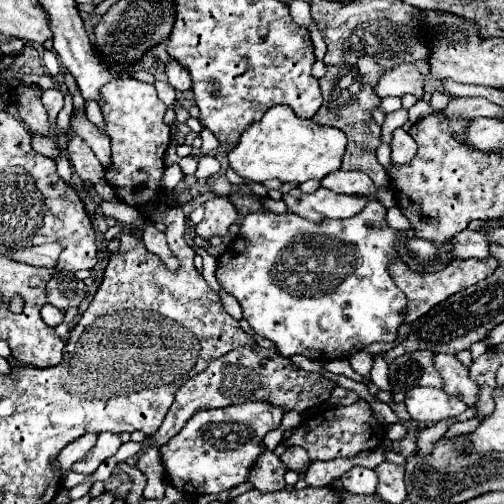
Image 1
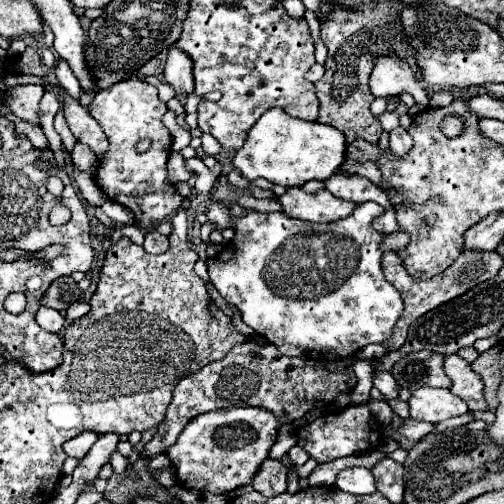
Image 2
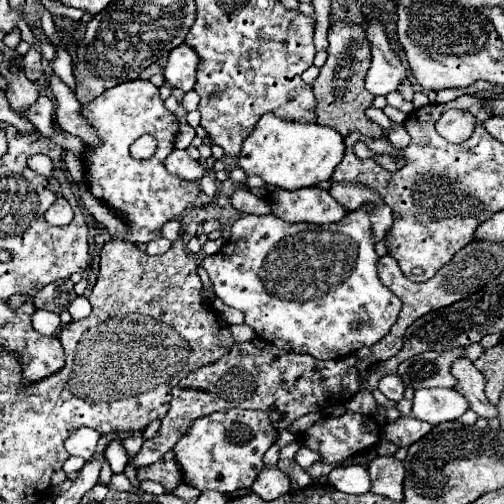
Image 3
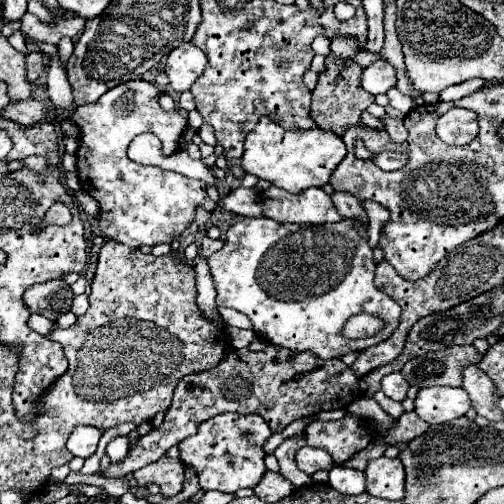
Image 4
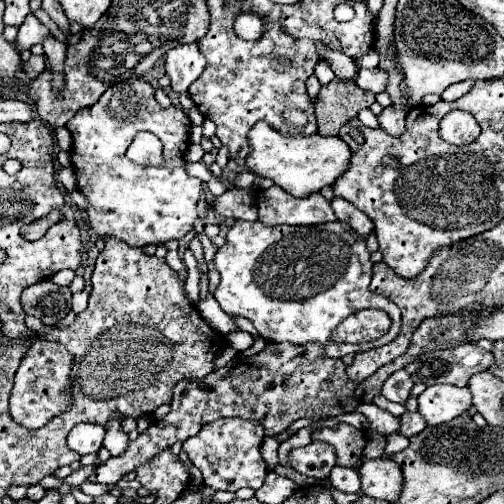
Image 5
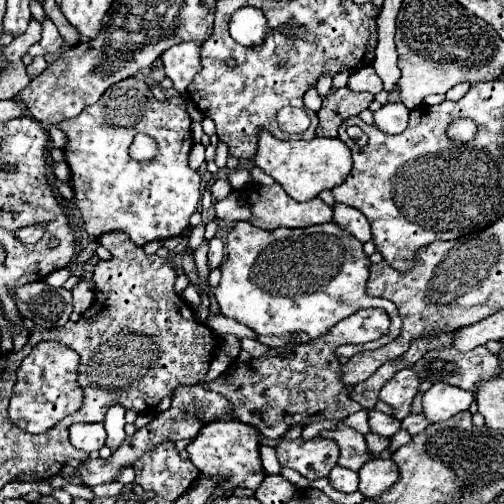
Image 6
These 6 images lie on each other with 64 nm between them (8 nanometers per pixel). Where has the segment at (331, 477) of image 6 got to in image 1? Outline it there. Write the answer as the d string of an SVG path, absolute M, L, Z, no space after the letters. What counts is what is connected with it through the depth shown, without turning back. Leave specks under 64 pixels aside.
M354 466L350 468L346 474L340 476L340 484L346 492L352 494L374 494L376 492L376 472L370 468L362 468L362 466Z

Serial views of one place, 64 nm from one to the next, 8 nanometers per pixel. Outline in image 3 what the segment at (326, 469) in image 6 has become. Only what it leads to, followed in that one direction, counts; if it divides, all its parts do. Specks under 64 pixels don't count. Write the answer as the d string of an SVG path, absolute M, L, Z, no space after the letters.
M300 448L298 452L296 452L296 462L302 466L302 468L310 468L312 464L316 464L316 462L320 462L322 460L322 456L318 454L318 452L314 452L314 450L310 450L310 448Z

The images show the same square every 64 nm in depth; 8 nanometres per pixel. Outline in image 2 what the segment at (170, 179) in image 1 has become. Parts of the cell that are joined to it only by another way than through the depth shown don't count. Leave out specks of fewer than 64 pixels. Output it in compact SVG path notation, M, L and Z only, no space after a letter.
M172 152L168 158L168 178L172 182L184 182L190 178L190 170L184 166L186 160L180 156L180 152Z

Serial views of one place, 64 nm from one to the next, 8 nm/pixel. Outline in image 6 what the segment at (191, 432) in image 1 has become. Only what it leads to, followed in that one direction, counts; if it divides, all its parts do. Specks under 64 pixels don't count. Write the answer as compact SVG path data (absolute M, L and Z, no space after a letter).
M230 420L230 422L210 422L202 428L202 432L188 444L188 454L192 464L204 474L204 476L222 476L224 490L234 490L238 486L256 490L264 478L262 474L262 462L258 454L258 430L250 424Z

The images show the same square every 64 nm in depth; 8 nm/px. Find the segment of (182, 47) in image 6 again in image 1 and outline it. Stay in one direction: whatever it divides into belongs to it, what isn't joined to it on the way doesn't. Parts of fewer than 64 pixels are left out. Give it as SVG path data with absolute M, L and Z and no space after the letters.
M170 58L168 66L166 66L166 76L168 76L168 82L170 82L178 92L184 92L184 90L190 90L190 88L192 88L190 72L188 72L176 58Z

